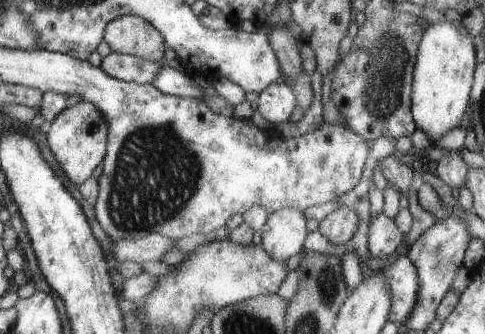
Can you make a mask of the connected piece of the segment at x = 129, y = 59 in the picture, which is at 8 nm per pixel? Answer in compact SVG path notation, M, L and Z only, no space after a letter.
M111 51L106 57L102 57L100 67L112 75L113 78L128 83L151 83L154 76L160 71L163 65L171 68L181 68L181 64L177 59L167 61L165 58L159 63L143 60L135 55L124 55Z

